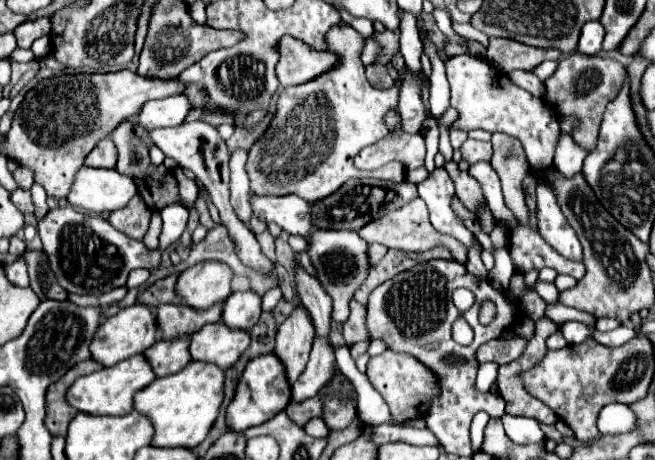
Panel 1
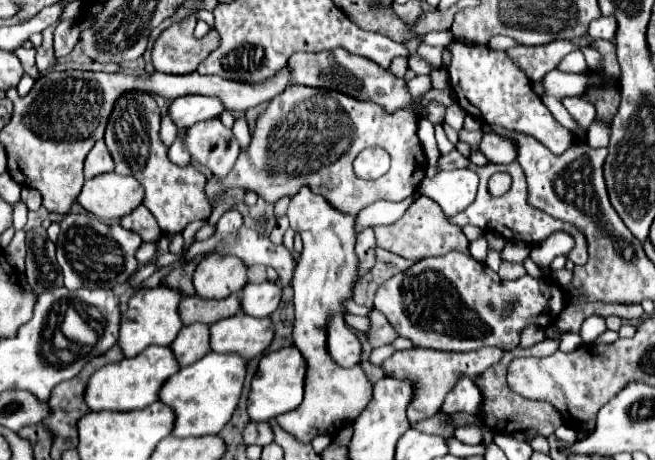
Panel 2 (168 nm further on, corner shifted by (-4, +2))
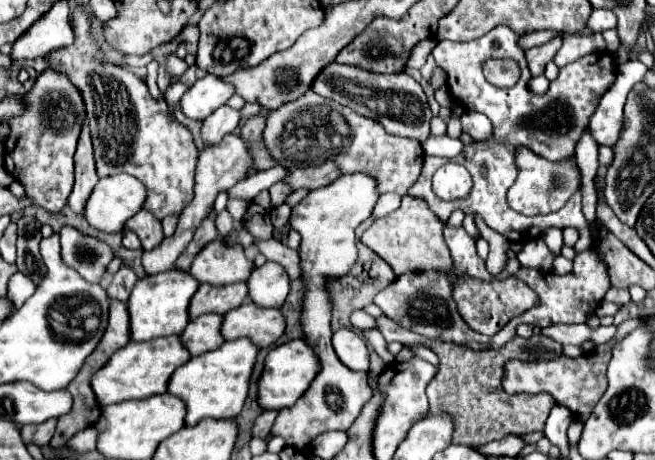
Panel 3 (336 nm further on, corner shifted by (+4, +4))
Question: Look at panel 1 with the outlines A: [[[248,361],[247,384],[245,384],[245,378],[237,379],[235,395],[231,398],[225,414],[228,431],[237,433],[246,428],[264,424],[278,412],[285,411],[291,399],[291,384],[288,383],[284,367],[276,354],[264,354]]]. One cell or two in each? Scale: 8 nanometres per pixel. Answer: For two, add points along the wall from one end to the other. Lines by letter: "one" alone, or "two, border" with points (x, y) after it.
A: one

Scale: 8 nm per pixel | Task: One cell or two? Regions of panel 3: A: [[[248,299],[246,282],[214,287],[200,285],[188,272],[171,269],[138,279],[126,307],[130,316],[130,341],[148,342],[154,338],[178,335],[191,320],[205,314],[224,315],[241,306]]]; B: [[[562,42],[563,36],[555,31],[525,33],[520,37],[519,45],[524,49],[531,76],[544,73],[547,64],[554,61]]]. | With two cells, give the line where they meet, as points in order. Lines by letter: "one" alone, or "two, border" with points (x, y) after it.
A: two, border (200, 285), (188, 302), (187, 314), (189, 321)
B: two, border (562, 36), (554, 36), (544, 43), (532, 45), (524, 50)

